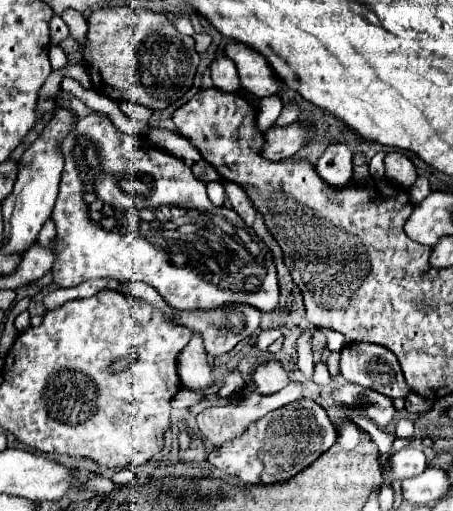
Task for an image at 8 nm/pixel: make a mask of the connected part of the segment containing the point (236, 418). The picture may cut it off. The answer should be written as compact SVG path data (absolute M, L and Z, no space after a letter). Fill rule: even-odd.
M289 384L287 388L283 388L281 392L277 392L273 396L261 396L257 392L251 392L249 396L239 396L229 406L213 406L213 408L203 410L201 414L197 414L197 426L199 426L201 434L205 438L213 440L213 444L217 446L217 444L223 444L225 440L239 438L251 422L259 420L261 416L265 416L271 410L277 410L277 408L281 408L285 404L291 404L293 400L299 400L299 398L301 398L301 386L299 384Z

